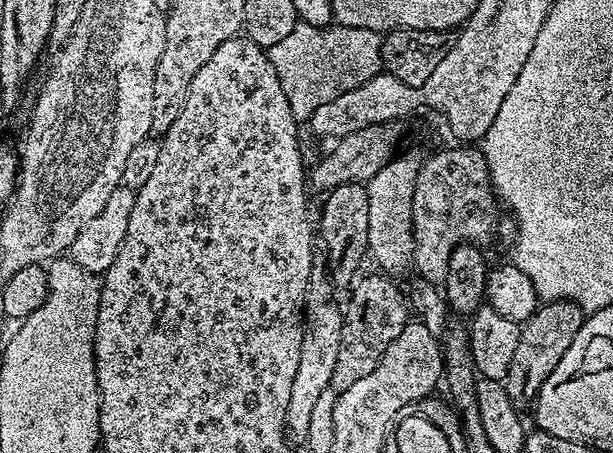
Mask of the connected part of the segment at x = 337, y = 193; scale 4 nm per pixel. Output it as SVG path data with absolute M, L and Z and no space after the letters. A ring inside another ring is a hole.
M347 182L344 185L338 185L335 189L329 191L324 202L322 212L320 214L320 222L318 218L318 236L324 242L327 258L327 266L332 280L337 284L349 285L355 276L359 273L358 268L361 266L364 258L366 260L368 254L369 242L369 196L367 187L363 183Z

